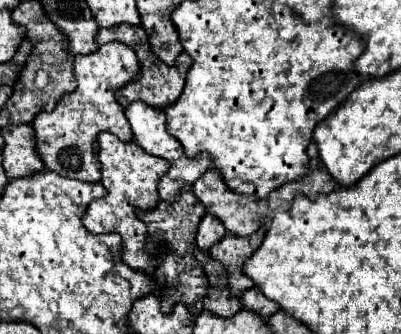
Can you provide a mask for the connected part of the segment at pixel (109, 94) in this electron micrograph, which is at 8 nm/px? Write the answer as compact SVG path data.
M111 42L99 46L99 50L91 54L75 56L73 74L77 80L77 88L65 94L57 102L53 112L39 112L33 118L31 126L35 130L35 150L47 170L53 170L65 178L97 182L101 180L99 160L93 150L97 134L111 132L119 136L119 140L133 138L123 108L115 100L115 88L125 86L139 76L139 62L129 46L121 42Z

